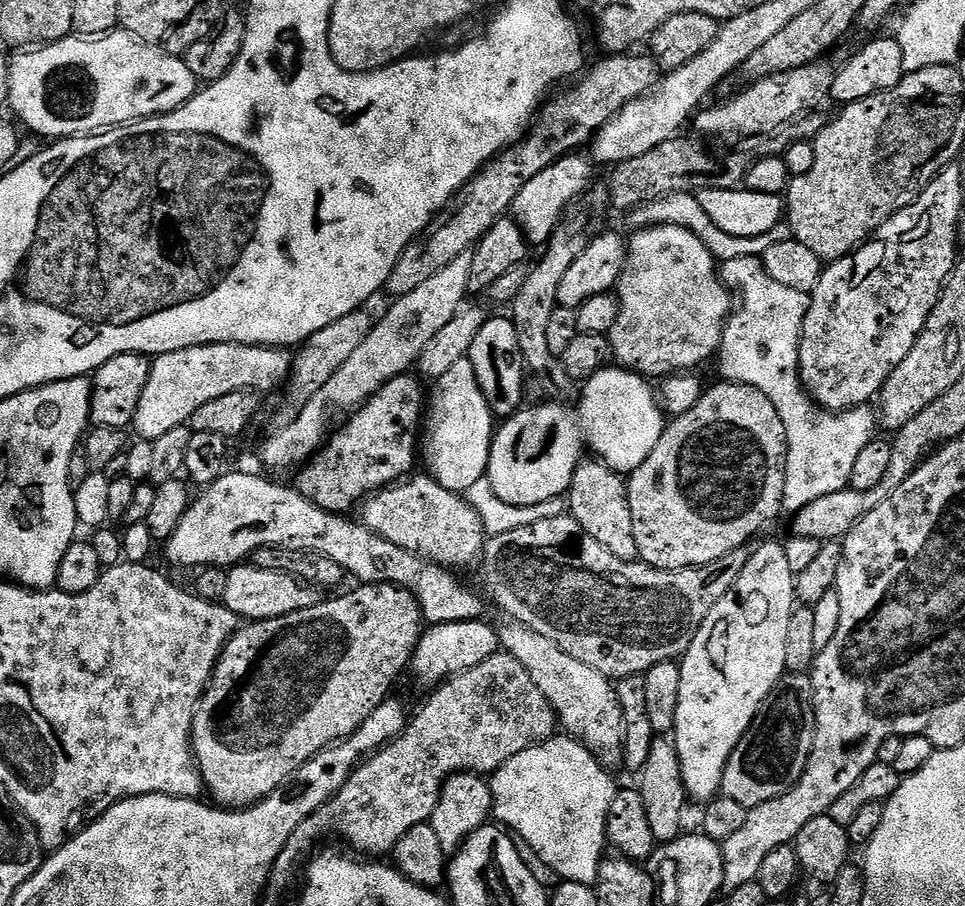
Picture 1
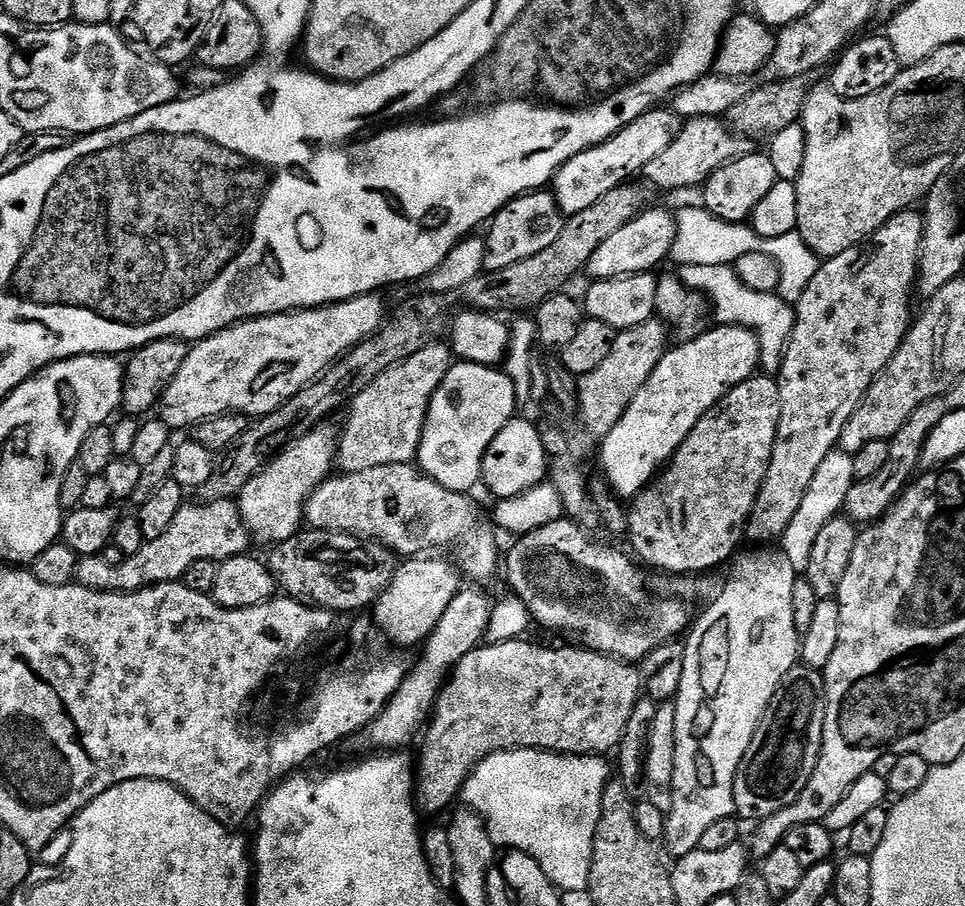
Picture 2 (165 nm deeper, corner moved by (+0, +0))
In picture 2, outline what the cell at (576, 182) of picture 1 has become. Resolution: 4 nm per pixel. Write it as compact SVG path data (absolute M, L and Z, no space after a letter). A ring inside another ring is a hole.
M657 106L618 130L618 134L592 148L582 150L582 154L574 154L574 158L563 164L550 181L550 191L556 197L556 207L565 217L570 217L582 214L582 210L594 206L598 198L610 194L610 190L618 185L631 181L635 172L636 175L643 173L646 162L651 162L658 154L662 154L662 150L666 150L666 146L678 138L681 123L682 117L673 112L671 107Z

